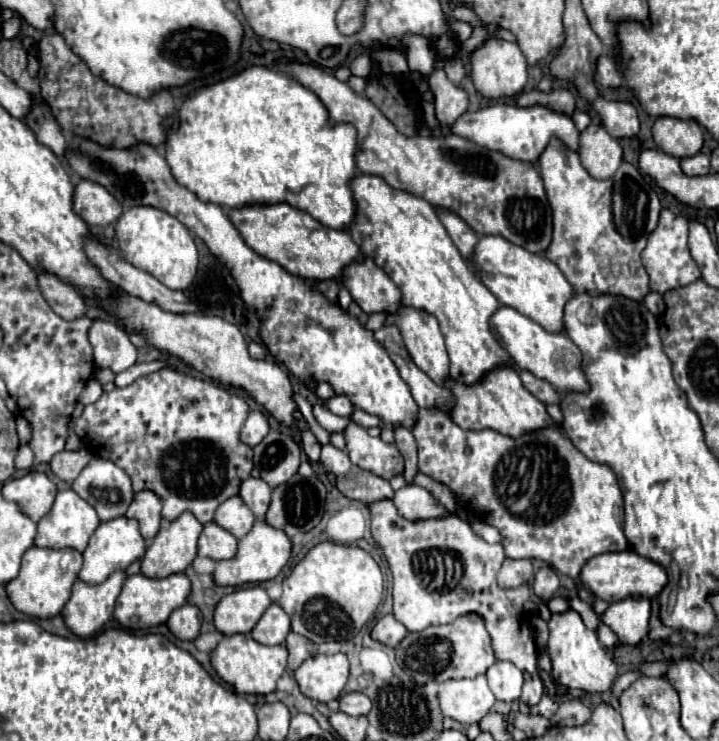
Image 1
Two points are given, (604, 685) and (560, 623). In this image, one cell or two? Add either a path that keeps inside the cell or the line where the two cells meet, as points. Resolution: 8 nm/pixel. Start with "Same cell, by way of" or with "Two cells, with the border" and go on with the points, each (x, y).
Same cell, by way of (603, 677), (575, 652), (572, 630)

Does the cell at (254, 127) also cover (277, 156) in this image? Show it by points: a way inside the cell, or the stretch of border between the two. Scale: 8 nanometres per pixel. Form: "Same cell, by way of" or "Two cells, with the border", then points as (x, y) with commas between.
Same cell, by way of (274, 162)

